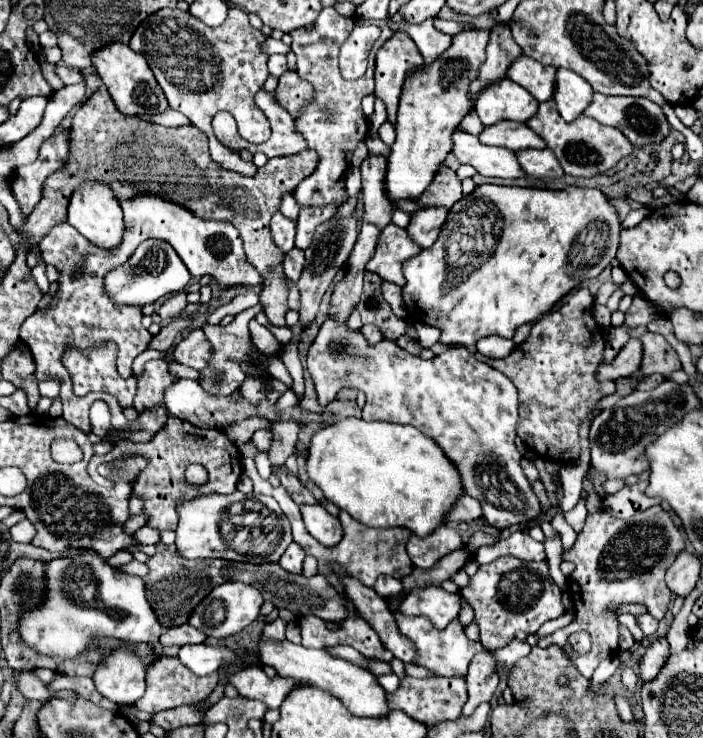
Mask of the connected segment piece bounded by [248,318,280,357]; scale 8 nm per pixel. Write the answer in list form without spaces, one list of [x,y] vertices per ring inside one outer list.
[[[255,318],[249,322],[248,327],[252,335],[252,342],[258,351],[265,356],[276,356],[280,346],[276,337]]]

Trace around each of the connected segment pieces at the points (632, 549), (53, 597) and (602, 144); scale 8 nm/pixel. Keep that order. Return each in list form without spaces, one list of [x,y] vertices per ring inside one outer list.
[[[652,506],[646,512],[630,518],[630,522],[614,520],[604,510],[588,516],[576,544],[562,556],[564,560],[576,564],[576,570],[570,576],[576,618],[566,628],[542,638],[538,646],[548,648],[550,644],[558,644],[560,648],[570,650],[566,640],[572,632],[590,632],[592,650],[588,654],[578,656],[576,652],[568,652],[570,660],[578,666],[578,672],[590,680],[600,660],[618,652],[618,620],[610,608],[622,602],[643,604],[650,615],[662,620],[672,600],[672,592],[664,584],[664,574],[684,548],[686,544],[680,530],[674,526],[672,518],[662,506]]]
[[[92,550],[72,556],[72,558],[58,558],[58,560],[48,562],[46,564],[46,582],[48,582],[48,590],[44,596],[44,604],[32,612],[26,612],[20,618],[22,640],[30,648],[38,650],[40,654],[74,658],[86,650],[90,640],[96,640],[100,636],[110,636],[110,638],[118,638],[124,642],[154,642],[160,638],[162,628],[146,600],[144,582],[138,576],[128,576],[128,574],[118,572],[116,568],[108,566]]]
[[[554,100],[542,102],[536,116],[526,122],[544,142],[546,146],[554,152],[554,156],[560,160],[562,168],[566,174],[576,176],[576,178],[590,178],[590,176],[600,176],[612,170],[622,158],[630,156],[634,146],[630,140],[620,132],[610,126],[604,126],[596,122],[594,118],[588,116],[578,116],[574,122],[564,122],[562,116],[558,116],[558,108]]]

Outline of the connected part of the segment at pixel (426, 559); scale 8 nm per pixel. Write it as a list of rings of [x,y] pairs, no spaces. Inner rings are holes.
[[[440,526],[434,534],[430,534],[426,538],[410,536],[410,540],[406,544],[412,564],[416,568],[424,568],[424,570],[432,568],[446,554],[450,554],[454,550],[462,550],[462,548],[464,548],[464,542],[462,542],[458,530],[454,530],[450,526]]]

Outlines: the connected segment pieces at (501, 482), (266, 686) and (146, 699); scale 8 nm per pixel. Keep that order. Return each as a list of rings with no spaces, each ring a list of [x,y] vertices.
[[[326,320],[314,344],[310,346],[308,372],[314,380],[318,402],[322,408],[328,406],[342,388],[356,388],[366,394],[366,406],[362,414],[366,422],[384,420],[396,424],[410,424],[434,438],[460,470],[464,492],[480,500],[484,518],[490,526],[502,530],[514,524],[532,524],[542,514],[540,502],[522,472],[522,456],[514,444],[518,422],[518,390],[502,372],[476,360],[474,354],[470,354],[464,346],[448,348],[440,356],[422,360],[402,350],[396,342],[382,340],[372,346],[364,340],[362,332],[352,332],[344,324],[334,324],[332,320]]]
[[[250,666],[250,668],[234,672],[230,676],[230,684],[236,686],[240,696],[250,698],[250,700],[260,700],[268,708],[280,708],[280,704],[286,700],[286,696],[294,688],[306,686],[298,680],[290,680],[282,676],[268,678],[260,666]]]
[[[162,656],[148,668],[146,684],[148,684],[146,694],[140,700],[136,700],[134,706],[138,710],[156,714],[156,712],[176,708],[182,704],[196,704],[200,700],[206,700],[218,684],[218,672],[212,672],[210,676],[194,676],[194,672],[190,672],[184,664],[180,664],[176,656]]]

